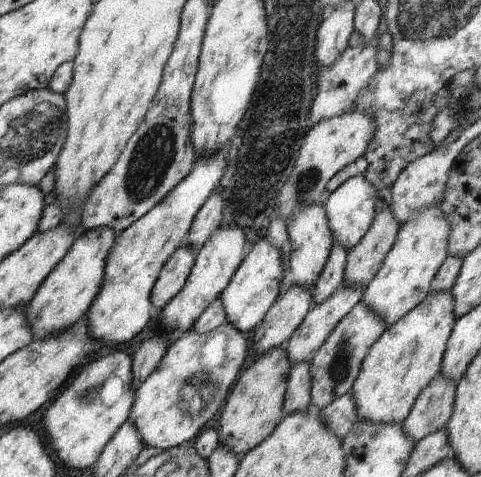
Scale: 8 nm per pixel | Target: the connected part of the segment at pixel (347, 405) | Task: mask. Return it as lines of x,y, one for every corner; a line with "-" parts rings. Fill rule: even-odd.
352,394
342,395
333,400
327,407
321,409
319,420
342,440
358,420
356,403
353,401

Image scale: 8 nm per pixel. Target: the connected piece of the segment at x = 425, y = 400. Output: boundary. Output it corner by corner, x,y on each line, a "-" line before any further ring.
438,373
422,390
401,424
402,430
414,444
445,428
453,411
456,387
454,381

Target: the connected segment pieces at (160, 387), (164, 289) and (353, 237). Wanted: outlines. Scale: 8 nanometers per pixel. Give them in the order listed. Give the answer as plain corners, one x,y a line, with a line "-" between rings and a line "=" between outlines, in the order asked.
227,322
206,334
198,334
194,329
189,330
170,344
156,370
148,375
135,392
135,399
131,406
129,421
136,427
144,446
154,447
160,452
172,450
189,444
192,438
206,429
206,424
216,416
218,410
222,409
228,392
238,380
240,370
248,356
250,342
248,335
241,333
=
187,244
180,245
178,250
168,258
154,283
150,302
158,308
164,308
178,292
184,288
186,279
195,265
197,252
=
358,175
350,177
342,186
331,192
328,200
322,206
325,210
330,230
335,237
334,240
346,250
349,251
354,248
370,230
376,214
374,202
376,202
377,195
378,191
362,175

